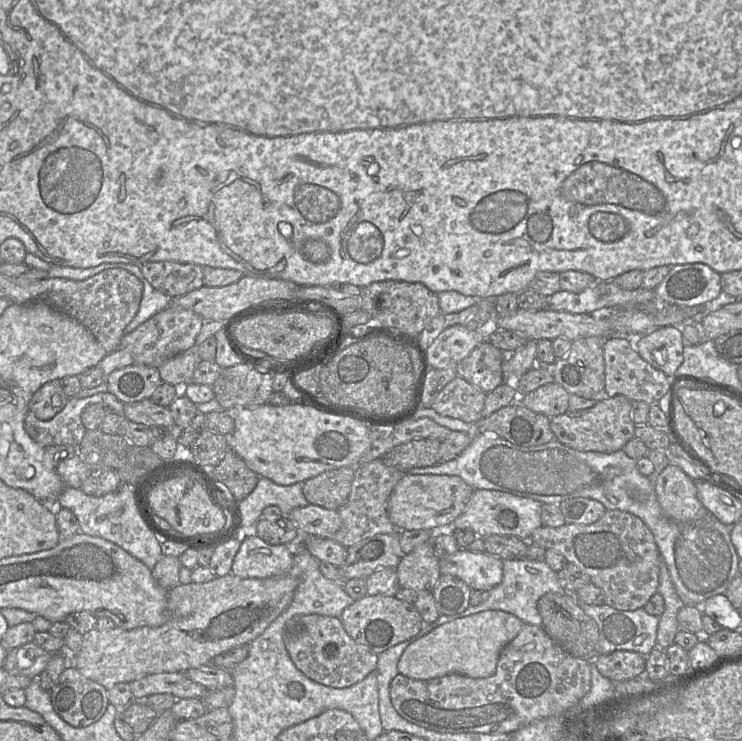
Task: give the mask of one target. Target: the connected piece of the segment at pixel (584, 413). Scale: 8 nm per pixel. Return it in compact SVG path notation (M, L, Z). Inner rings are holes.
M602 395L592 407L580 411L568 411L551 418L554 438L579 451L612 453L622 449L635 437L636 424L632 419L632 402L623 395Z

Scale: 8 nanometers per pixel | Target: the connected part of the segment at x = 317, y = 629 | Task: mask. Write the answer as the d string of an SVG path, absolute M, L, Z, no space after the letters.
M296 615L285 626L284 642L296 667L311 680L325 686L352 686L377 668L378 655L356 643L345 631L339 617Z

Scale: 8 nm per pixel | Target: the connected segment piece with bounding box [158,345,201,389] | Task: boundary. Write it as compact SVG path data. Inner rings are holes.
M199 346L170 358L158 367L160 378L163 382L170 383L181 389L191 383L195 368L201 360L198 353Z

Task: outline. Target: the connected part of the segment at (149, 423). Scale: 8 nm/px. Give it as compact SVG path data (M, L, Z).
M150 398L124 404L123 416L147 427L163 426L176 429L176 424L168 407L155 404Z

